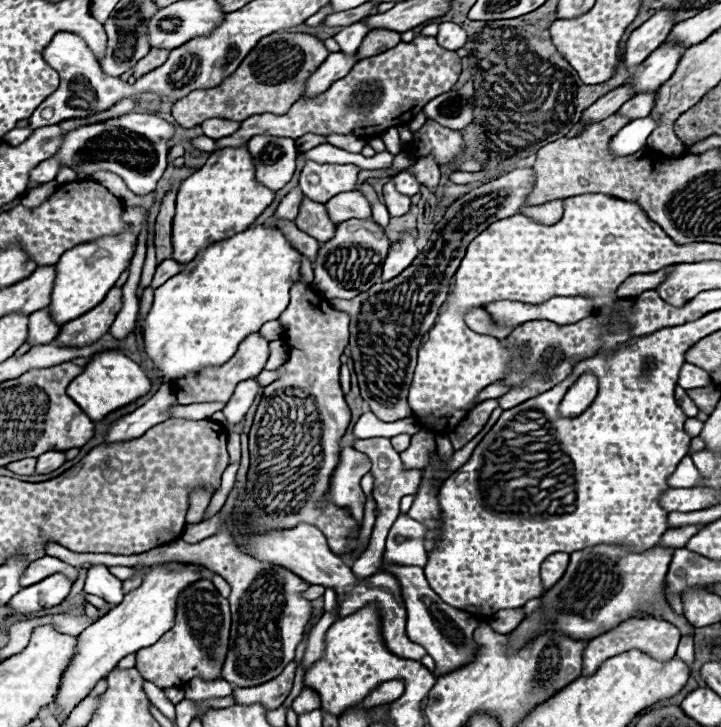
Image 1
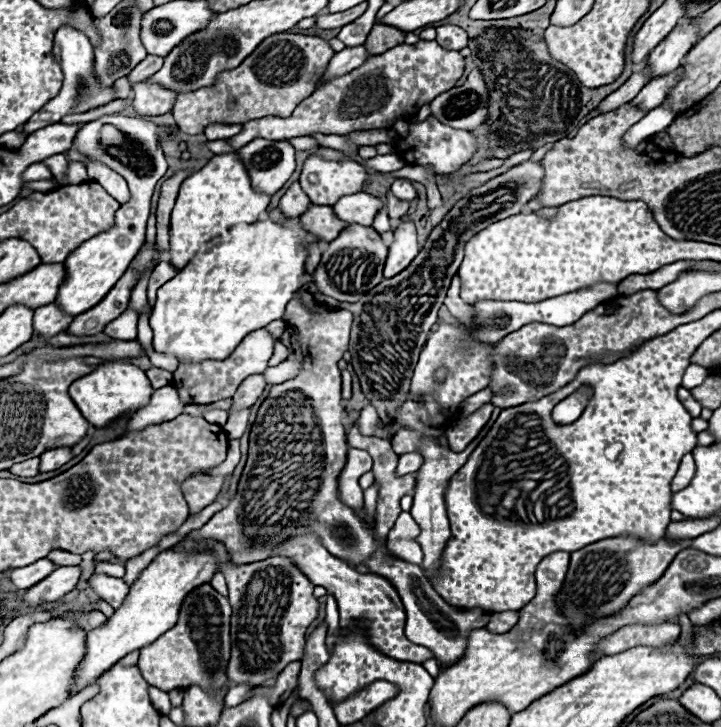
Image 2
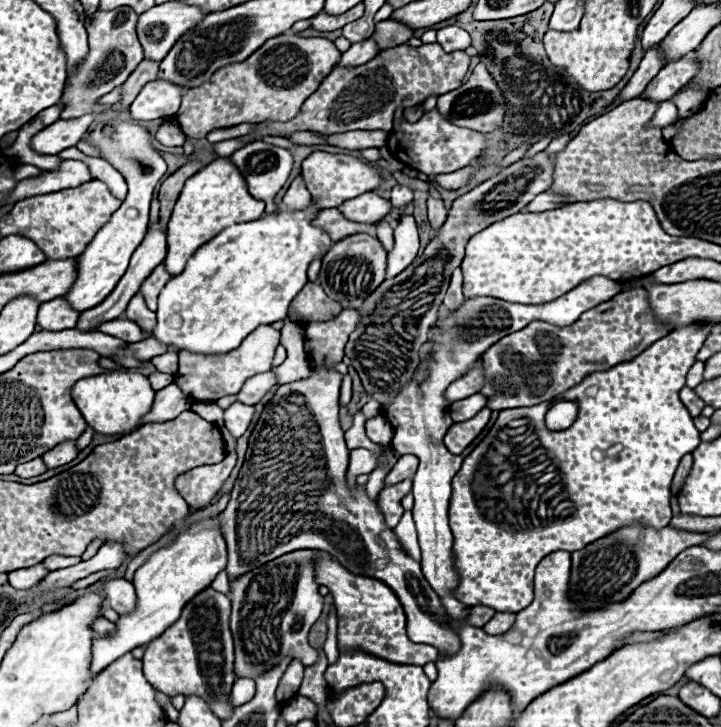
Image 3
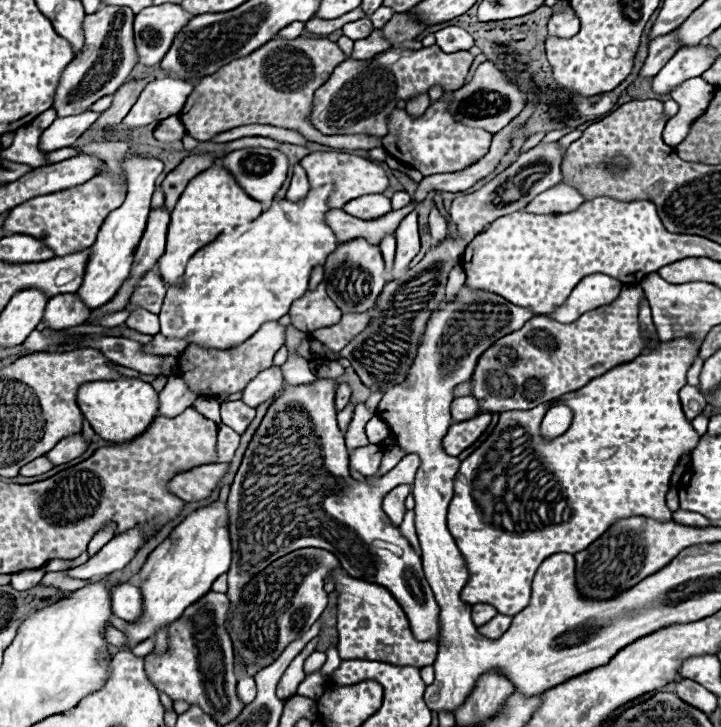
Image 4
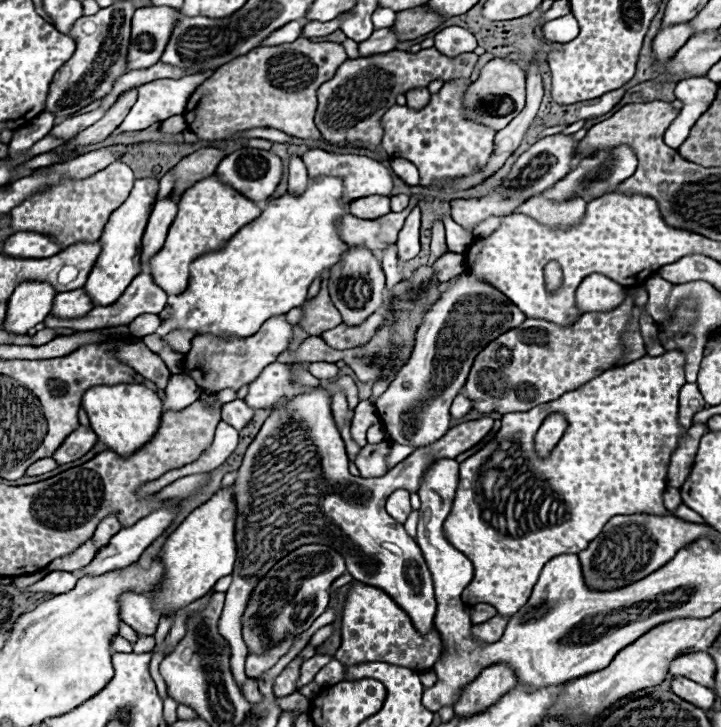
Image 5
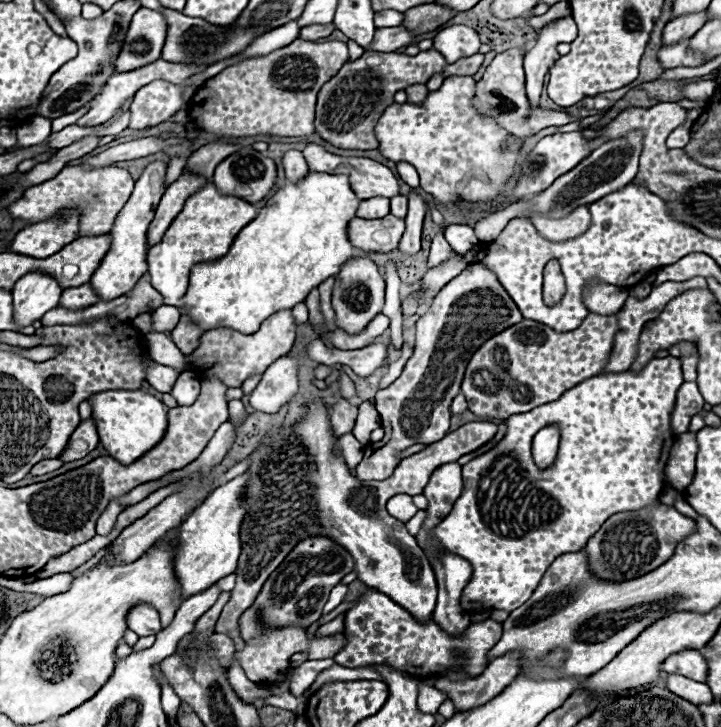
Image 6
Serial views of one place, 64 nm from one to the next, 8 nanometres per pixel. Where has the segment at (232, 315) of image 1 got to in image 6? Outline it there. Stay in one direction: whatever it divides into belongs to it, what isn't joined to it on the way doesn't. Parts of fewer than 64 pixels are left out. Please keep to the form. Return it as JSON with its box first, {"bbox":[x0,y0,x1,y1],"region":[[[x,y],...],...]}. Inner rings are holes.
{"bbox":[180,172,360,334],"region":[[[308,172],[300,184],[288,182],[266,202],[258,216],[240,230],[222,258],[200,262],[192,268],[190,286],[184,304],[180,306],[180,314],[188,316],[192,324],[204,330],[232,328],[240,334],[254,334],[268,316],[304,302],[312,288],[334,276],[340,270],[340,264],[354,256],[354,248],[346,238],[346,226],[348,220],[356,218],[356,204],[360,204],[360,200],[350,190],[344,174]]]}

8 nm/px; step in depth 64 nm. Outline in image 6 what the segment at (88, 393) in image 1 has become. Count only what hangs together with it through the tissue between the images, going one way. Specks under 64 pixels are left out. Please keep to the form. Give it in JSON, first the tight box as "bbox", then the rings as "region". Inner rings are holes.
{"bbox":[88,388,168,464],"region":[[[142,388],[96,392],[88,398],[88,402],[92,406],[92,418],[96,422],[100,444],[110,456],[120,460],[120,464],[132,464],[144,456],[146,450],[154,448],[162,440],[164,428],[168,426],[164,404]]]}

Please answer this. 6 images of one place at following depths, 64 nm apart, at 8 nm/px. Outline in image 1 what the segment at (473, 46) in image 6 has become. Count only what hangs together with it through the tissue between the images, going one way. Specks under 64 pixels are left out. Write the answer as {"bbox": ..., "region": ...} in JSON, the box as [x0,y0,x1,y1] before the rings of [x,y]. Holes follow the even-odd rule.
{"bbox":[438,22,466,50],"region":[[[442,22],[440,24],[440,32],[438,32],[438,44],[442,46],[442,48],[448,48],[448,50],[458,50],[458,48],[462,48],[464,44],[466,44],[466,32],[458,26],[458,24],[454,24],[454,22]]]}

